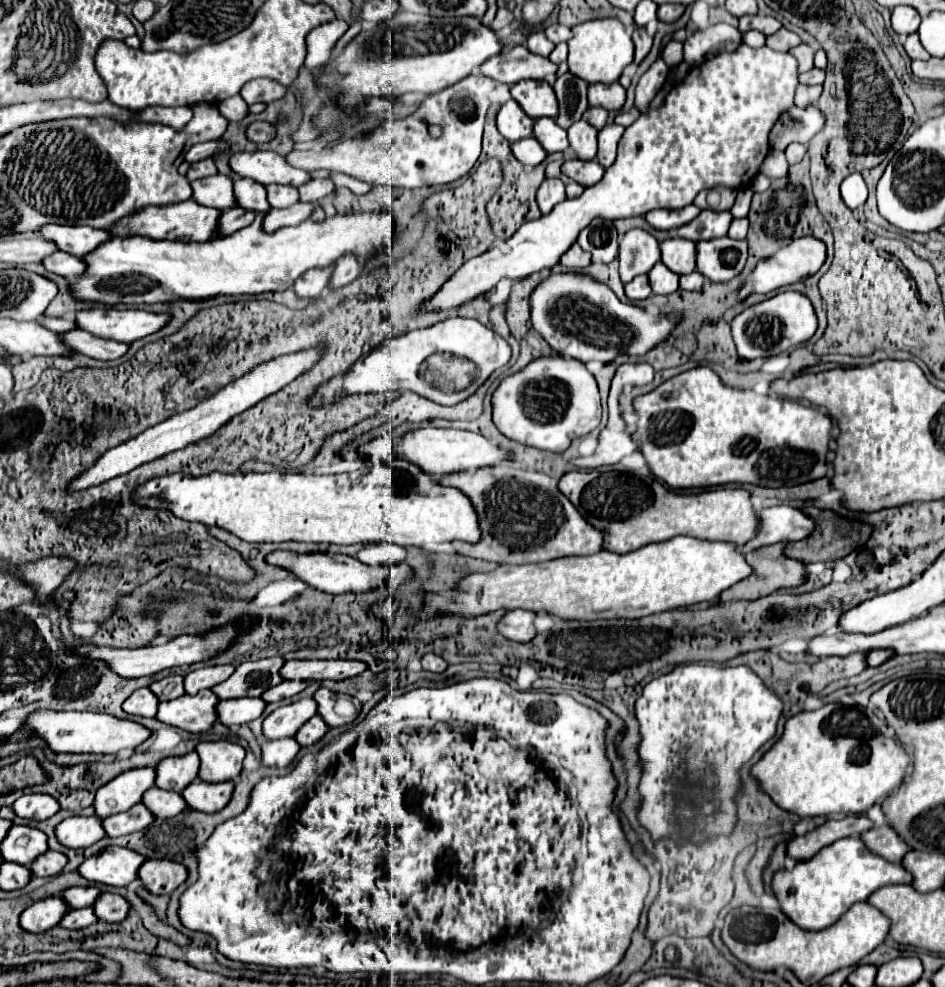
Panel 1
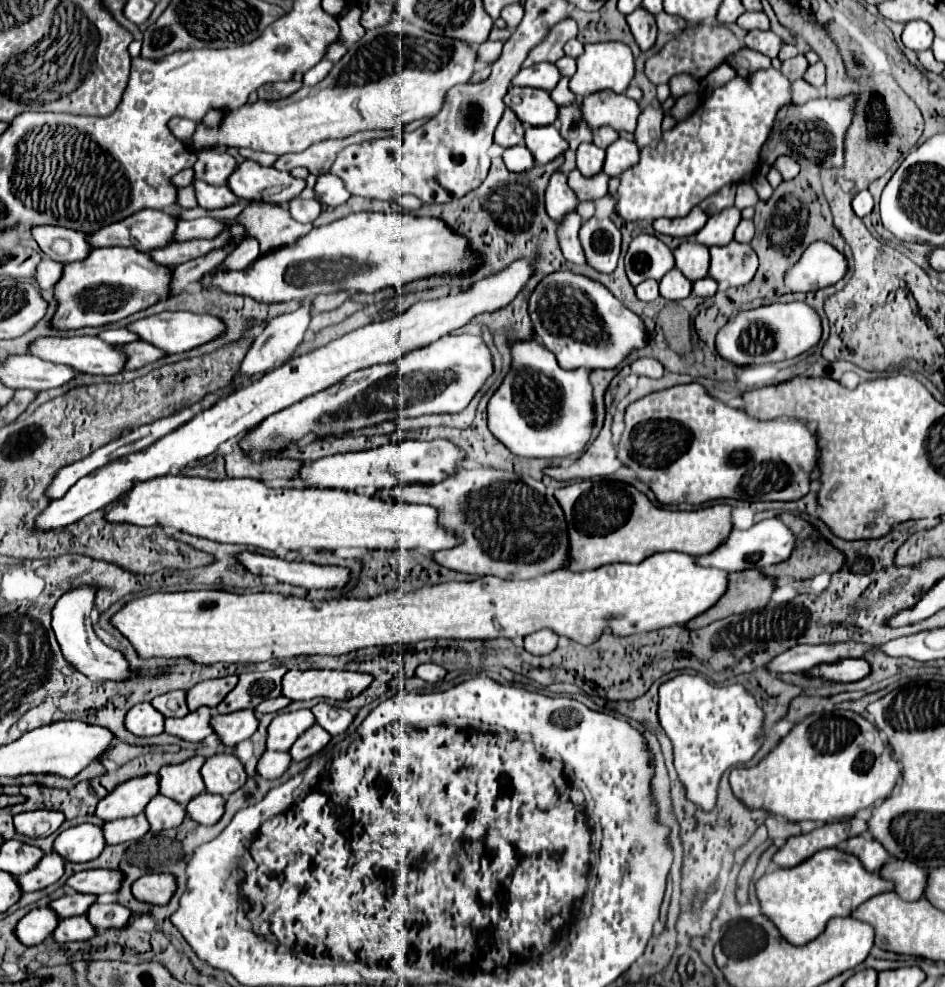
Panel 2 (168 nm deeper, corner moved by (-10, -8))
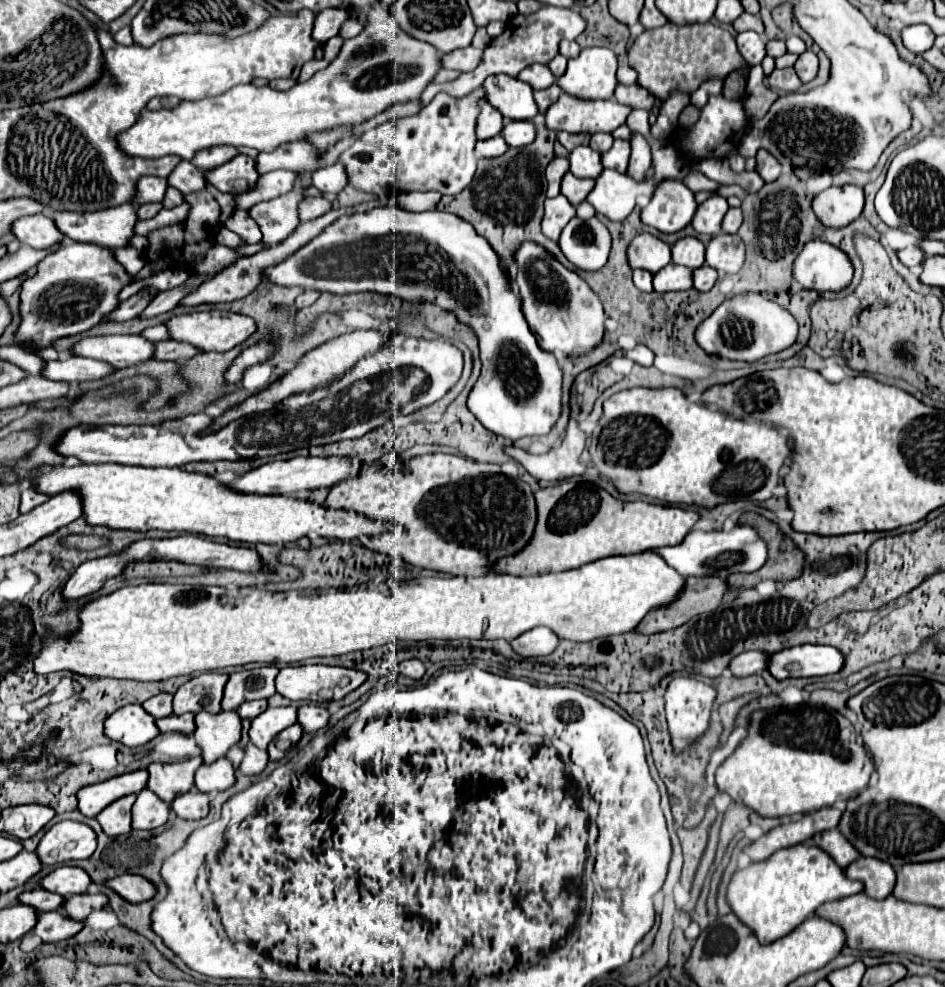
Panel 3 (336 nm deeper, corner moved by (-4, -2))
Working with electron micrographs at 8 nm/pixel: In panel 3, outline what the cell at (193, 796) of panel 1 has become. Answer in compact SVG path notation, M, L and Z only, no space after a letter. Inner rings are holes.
M190 790L178 798L172 800L170 810L184 820L200 820L208 814L208 794L202 794L198 790Z

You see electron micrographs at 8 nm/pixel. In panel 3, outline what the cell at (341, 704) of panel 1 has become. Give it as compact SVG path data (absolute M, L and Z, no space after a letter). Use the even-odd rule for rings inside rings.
M304 704L298 708L298 724L302 726L304 732L318 732L328 724L328 710L322 706L314 706L314 704Z

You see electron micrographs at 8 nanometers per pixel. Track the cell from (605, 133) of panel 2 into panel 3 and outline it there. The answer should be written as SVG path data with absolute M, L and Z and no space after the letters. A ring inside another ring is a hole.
M600 132L600 134L592 134L590 148L594 148L594 150L596 150L596 152L600 152L600 154L604 154L604 152L608 152L608 150L610 150L612 142L614 142L612 134L604 134L604 132Z

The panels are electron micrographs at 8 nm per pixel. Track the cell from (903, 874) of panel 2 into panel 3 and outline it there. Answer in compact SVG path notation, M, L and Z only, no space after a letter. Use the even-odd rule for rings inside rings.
M860 856L858 860L854 860L854 864L848 864L844 872L846 876L850 876L850 880L862 880L864 892L876 900L890 896L896 882L896 870L888 862L876 858Z

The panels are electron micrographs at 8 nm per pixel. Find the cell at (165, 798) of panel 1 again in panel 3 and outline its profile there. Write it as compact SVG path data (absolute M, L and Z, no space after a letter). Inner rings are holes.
M142 790L132 806L132 828L154 830L166 824L168 816L170 816L170 806L162 802L154 792Z

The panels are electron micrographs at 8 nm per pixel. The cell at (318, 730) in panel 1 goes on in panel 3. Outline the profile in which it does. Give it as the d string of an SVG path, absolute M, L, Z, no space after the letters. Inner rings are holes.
M298 724L282 730L282 732L272 740L272 744L268 746L268 756L270 756L270 760L280 760L280 758L284 758L286 752L288 752L292 746L296 746L296 742L298 742L300 738L302 738L302 726L298 726Z

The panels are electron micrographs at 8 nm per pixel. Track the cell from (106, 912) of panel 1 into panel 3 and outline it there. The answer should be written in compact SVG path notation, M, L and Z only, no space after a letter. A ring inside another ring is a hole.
M78 894L64 898L62 912L72 920L84 920L92 910L104 908L108 904L106 894Z

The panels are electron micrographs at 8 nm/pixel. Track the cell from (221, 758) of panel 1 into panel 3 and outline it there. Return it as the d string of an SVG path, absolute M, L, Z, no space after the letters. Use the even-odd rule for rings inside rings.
M220 758L214 764L204 764L196 770L196 788L204 794L214 794L218 790L226 790L236 782L234 766L228 758Z

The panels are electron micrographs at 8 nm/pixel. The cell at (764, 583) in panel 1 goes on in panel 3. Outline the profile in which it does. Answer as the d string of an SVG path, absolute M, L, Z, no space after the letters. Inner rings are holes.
M702 576L702 578L688 578L682 596L670 604L670 608L654 608L642 624L638 624L636 632L642 634L656 634L664 630L678 628L686 624L692 616L702 612L712 612L722 604L728 586L718 576Z

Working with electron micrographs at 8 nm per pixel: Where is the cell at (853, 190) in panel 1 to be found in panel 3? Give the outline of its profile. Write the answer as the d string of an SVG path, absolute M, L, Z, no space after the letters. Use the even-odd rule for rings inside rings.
M852 184L826 188L812 198L812 210L818 222L828 228L844 228L854 222L864 208L864 190Z

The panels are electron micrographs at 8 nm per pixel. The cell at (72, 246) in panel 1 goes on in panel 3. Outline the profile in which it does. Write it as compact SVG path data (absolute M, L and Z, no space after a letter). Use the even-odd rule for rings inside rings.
M34 214L26 218L18 218L10 232L30 248L50 248L60 242L64 236L54 226L54 220L46 214Z

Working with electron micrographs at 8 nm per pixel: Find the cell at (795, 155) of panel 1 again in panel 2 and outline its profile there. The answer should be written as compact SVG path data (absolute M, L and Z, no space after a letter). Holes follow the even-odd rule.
M780 156L774 166L780 170L784 180L790 180L790 178L794 178L800 172L800 164L794 158L790 158L790 156Z

